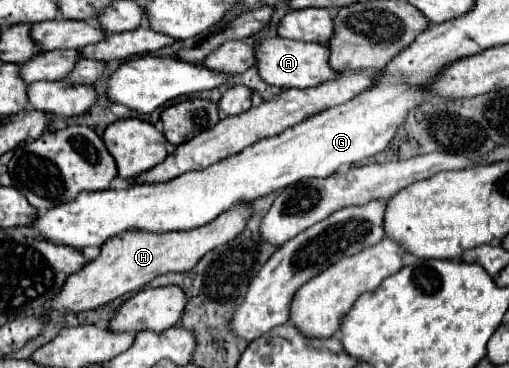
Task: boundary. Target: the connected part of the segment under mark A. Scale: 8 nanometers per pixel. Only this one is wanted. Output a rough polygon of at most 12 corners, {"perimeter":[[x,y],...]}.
{"perimeter":[[285,38],[253,44],[259,78],[309,88],[335,76],[323,44]]}

